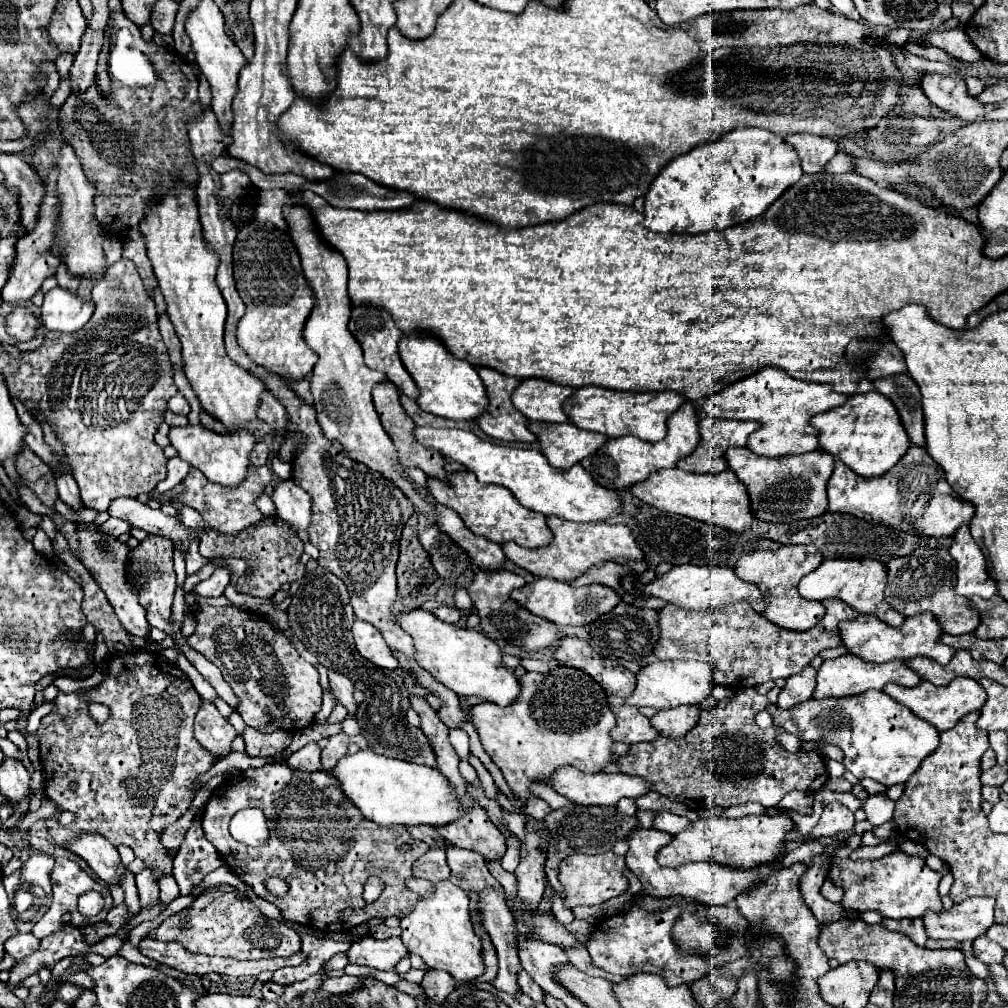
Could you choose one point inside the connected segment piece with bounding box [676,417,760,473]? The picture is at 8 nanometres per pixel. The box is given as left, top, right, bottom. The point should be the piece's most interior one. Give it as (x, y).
(719, 434)

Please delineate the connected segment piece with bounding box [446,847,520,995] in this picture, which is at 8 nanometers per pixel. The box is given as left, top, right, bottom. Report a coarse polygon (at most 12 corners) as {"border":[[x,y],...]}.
{"border":[[446,847],[450,881],[476,893],[496,953],[494,985],[516,993],[518,953],[504,889],[476,851]]}

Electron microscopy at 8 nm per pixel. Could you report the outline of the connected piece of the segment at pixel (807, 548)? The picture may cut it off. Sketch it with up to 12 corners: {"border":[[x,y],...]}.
{"border":[[761,542],[736,575],[772,595],[764,617],[808,631],[824,617],[820,601],[798,593],[822,563],[814,545]]}

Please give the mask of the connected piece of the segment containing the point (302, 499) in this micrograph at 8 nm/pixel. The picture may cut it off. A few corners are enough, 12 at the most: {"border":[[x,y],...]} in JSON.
{"border":[[282,481],[274,489],[276,513],[294,533],[312,527],[310,497]]}

